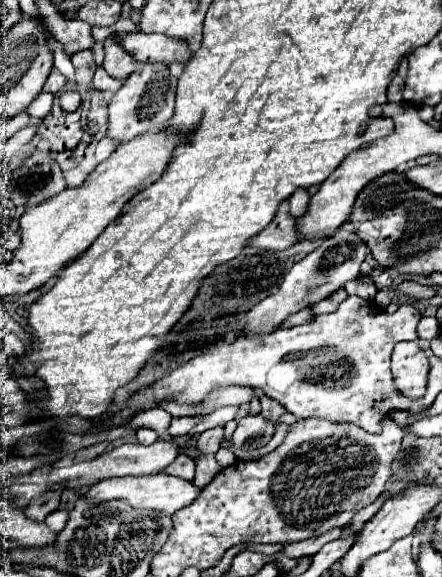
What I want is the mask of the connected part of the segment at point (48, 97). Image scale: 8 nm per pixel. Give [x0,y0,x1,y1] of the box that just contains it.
[26,92,54,120]

